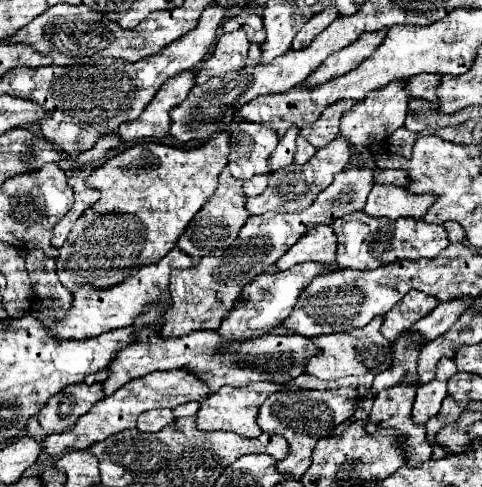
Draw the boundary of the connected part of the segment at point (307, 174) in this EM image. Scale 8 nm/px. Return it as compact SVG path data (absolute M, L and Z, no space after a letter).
M335 138L325 148L319 148L315 156L307 164L289 164L287 168L281 168L279 172L269 174L269 186L263 194L249 198L245 208L249 214L265 214L265 212L297 212L303 208L309 208L315 202L315 196L325 190L333 176L339 174L345 164L351 158L351 148L343 138Z

